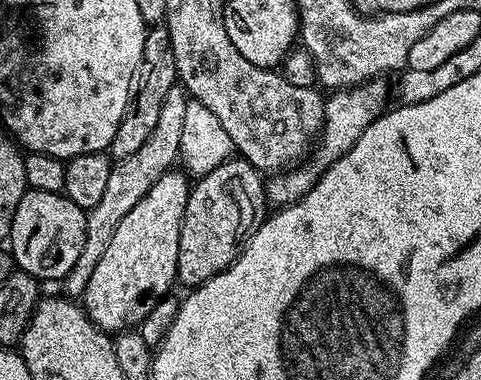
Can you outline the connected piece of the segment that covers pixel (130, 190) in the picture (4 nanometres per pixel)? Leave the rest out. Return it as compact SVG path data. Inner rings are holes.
M177 86L166 94L166 102L162 102L162 110L155 124L150 139L130 158L117 160L110 170L110 178L107 179L106 190L99 199L98 204L86 212L86 242L82 245L82 254L78 254L78 262L74 262L74 270L66 274L62 281L63 295L68 298L83 297L86 290L86 282L94 275L94 266L98 266L98 261L102 259L102 254L106 246L110 243L110 238L114 230L122 223L122 218L146 198L146 190L162 178L162 174L173 171L174 165L180 158L180 147L182 146L182 129L186 122L186 106L189 102L189 95L183 87Z

